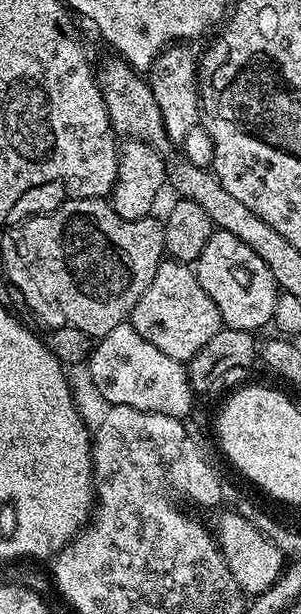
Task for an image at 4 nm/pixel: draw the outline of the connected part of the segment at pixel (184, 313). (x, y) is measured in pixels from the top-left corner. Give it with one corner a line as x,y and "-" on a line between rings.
171,258
161,262
155,277
151,277
151,285
147,285
147,293
135,301
135,309
127,322
139,337
155,345
155,349
182,361
195,357
195,353
223,329
219,309
215,309
215,301
207,297
203,285
199,285
196,270
188,263

